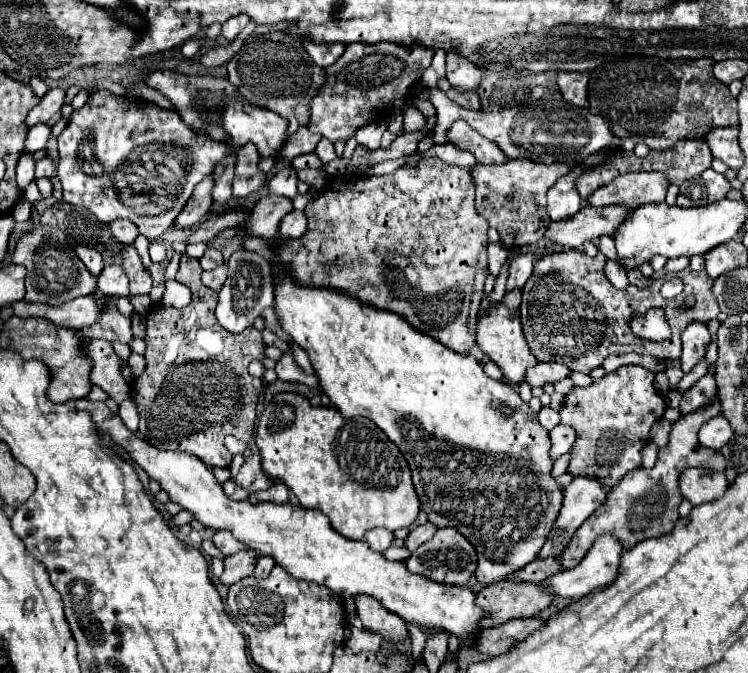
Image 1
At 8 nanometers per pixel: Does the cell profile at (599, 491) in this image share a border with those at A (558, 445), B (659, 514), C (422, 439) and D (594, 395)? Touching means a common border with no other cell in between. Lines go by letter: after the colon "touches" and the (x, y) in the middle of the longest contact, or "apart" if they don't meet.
A: apart
B: touches (583, 522)
C: touches (553, 523)
D: touches (594, 477)

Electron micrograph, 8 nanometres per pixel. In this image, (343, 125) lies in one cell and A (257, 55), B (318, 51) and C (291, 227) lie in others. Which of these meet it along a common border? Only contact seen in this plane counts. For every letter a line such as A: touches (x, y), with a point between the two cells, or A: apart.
A: touches (315, 95)
B: touches (338, 58)
C: apart

